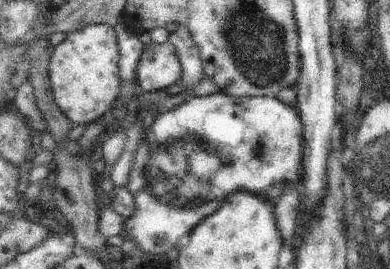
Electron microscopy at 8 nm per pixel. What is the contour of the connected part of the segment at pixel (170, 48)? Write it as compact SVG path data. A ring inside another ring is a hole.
M174 43L147 44L139 67L141 93L164 91L178 85L186 75L181 55Z

